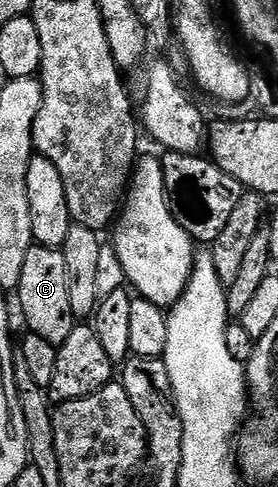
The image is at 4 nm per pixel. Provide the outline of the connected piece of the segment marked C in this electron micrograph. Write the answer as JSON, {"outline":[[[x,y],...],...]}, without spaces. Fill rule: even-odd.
{"outline":[[[31,245],[28,256],[24,258],[24,271],[20,271],[20,283],[16,290],[26,329],[48,339],[48,343],[60,346],[68,335],[72,335],[76,318],[72,303],[68,299],[68,271],[61,249]]]}

